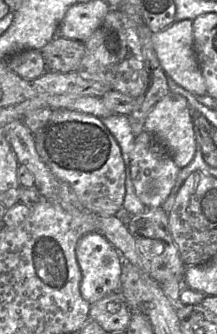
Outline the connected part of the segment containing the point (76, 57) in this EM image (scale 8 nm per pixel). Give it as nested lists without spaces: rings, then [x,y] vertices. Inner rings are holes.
[[[55,36],[42,49],[48,70],[76,72],[85,55],[84,42]]]

